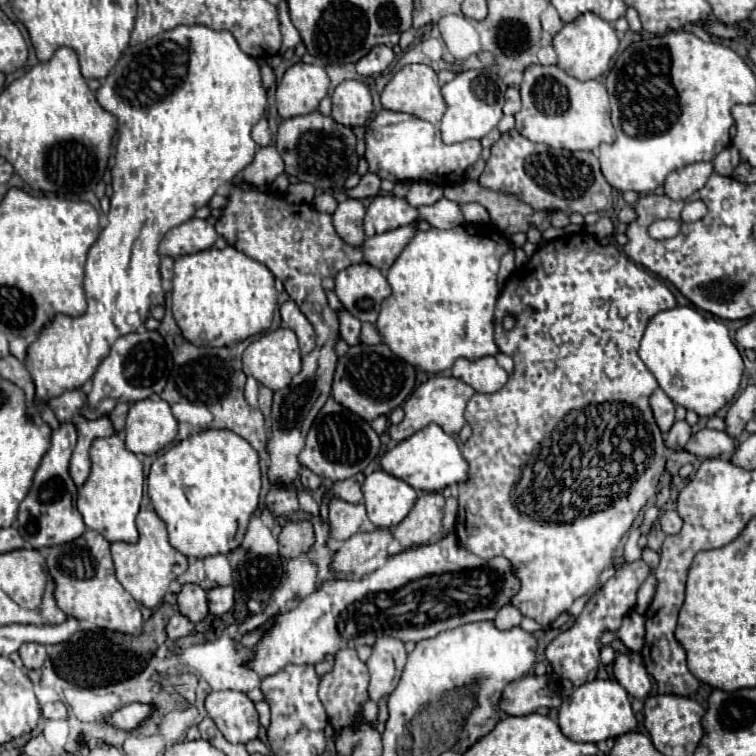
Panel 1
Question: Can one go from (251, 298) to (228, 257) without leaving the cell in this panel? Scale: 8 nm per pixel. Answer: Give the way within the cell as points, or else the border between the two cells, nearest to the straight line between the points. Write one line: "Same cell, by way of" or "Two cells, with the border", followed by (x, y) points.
Same cell, by way of (230, 274)

